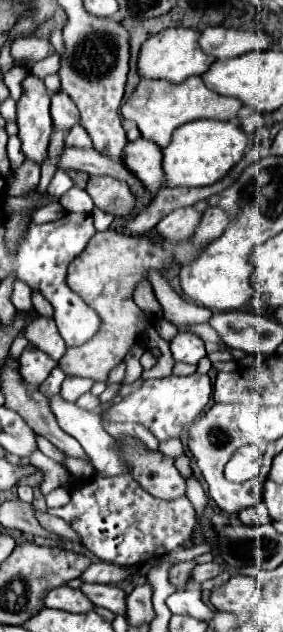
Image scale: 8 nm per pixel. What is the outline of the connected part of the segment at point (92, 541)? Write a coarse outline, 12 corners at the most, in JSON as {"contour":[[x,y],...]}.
{"contour":[[94,476],[48,514],[102,562],[140,566],[192,536],[186,496]]}

